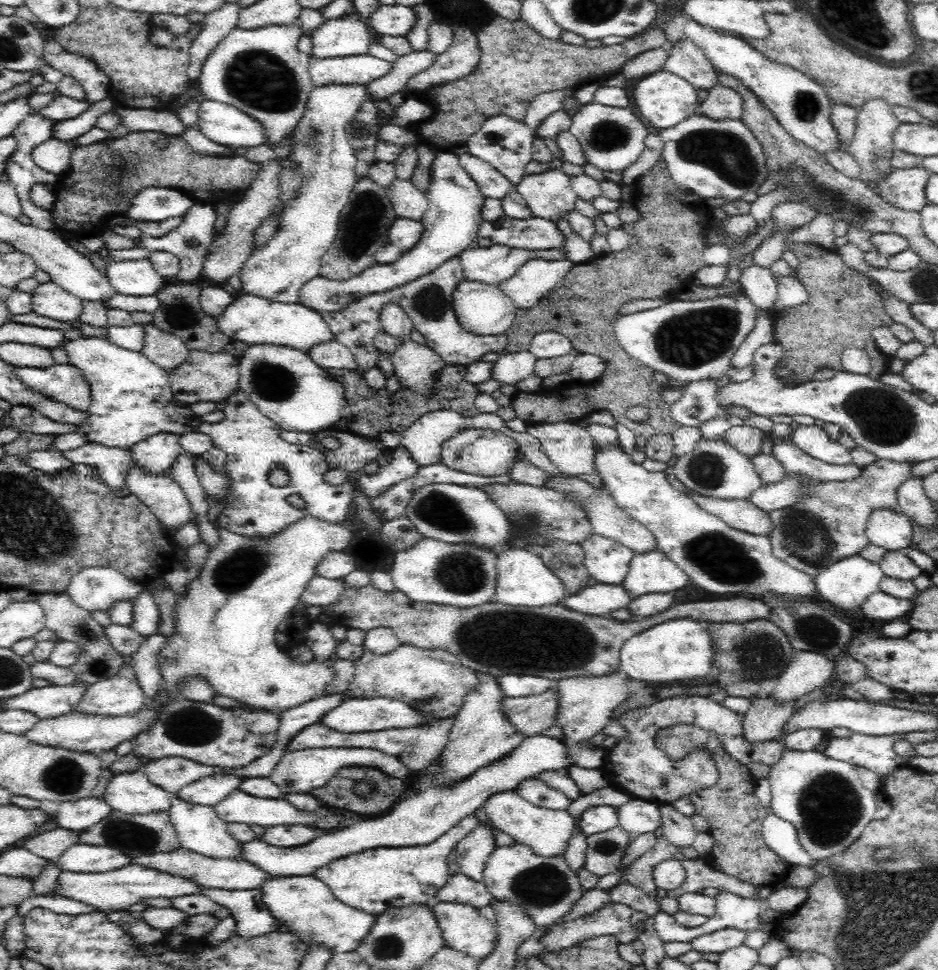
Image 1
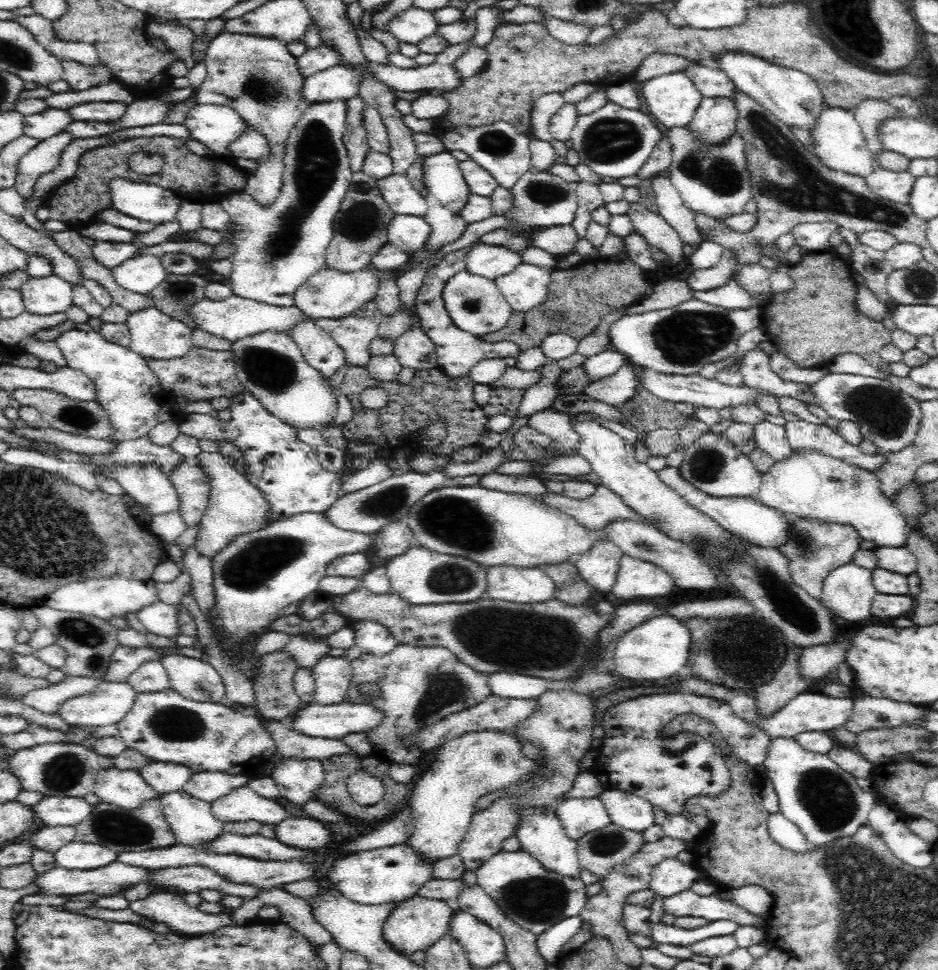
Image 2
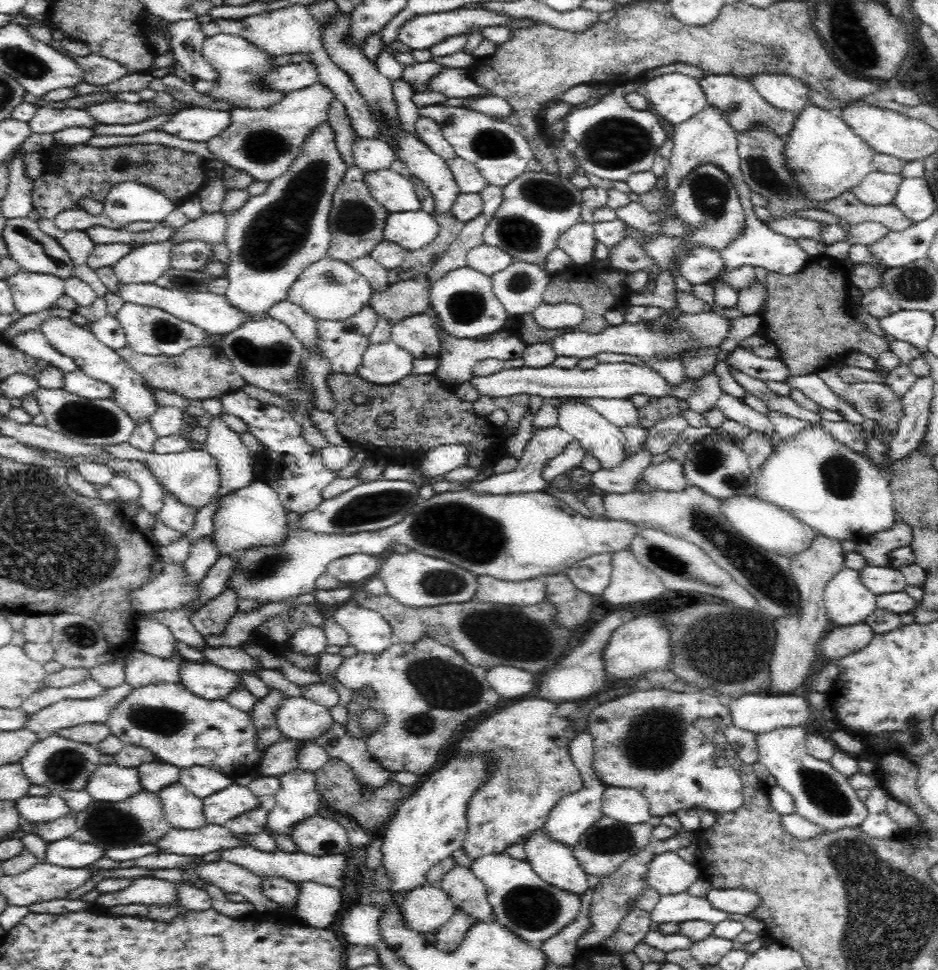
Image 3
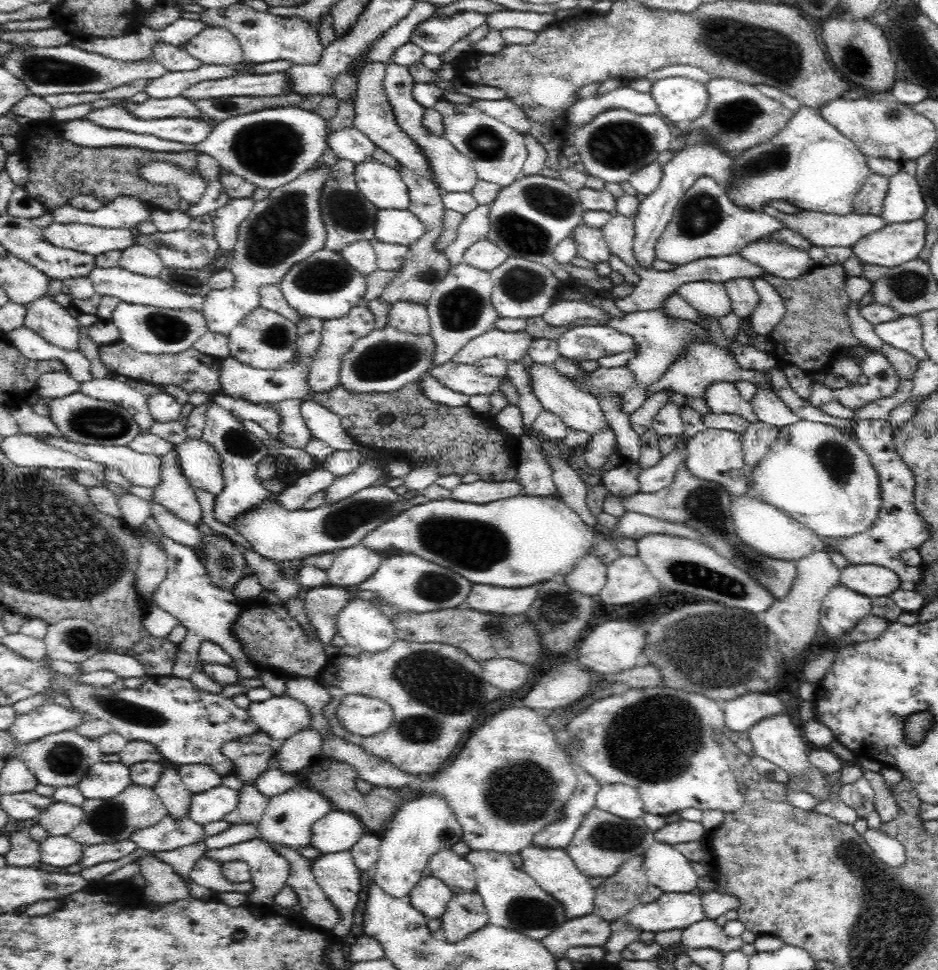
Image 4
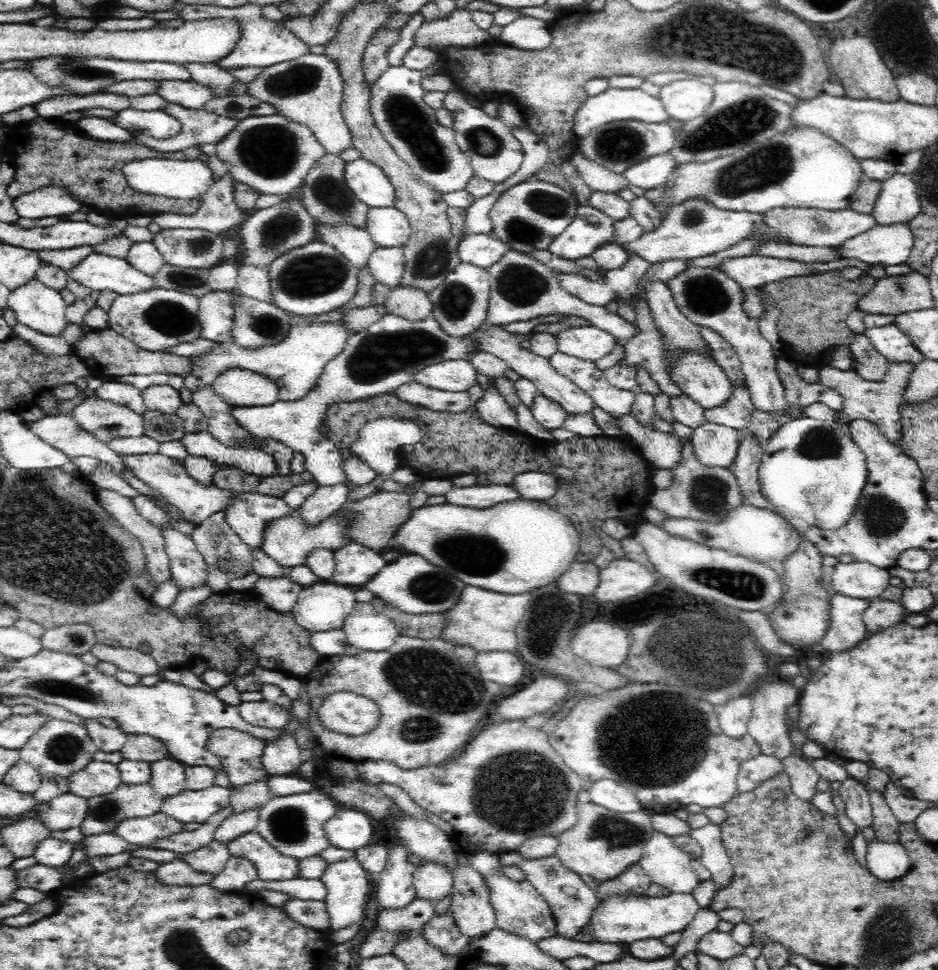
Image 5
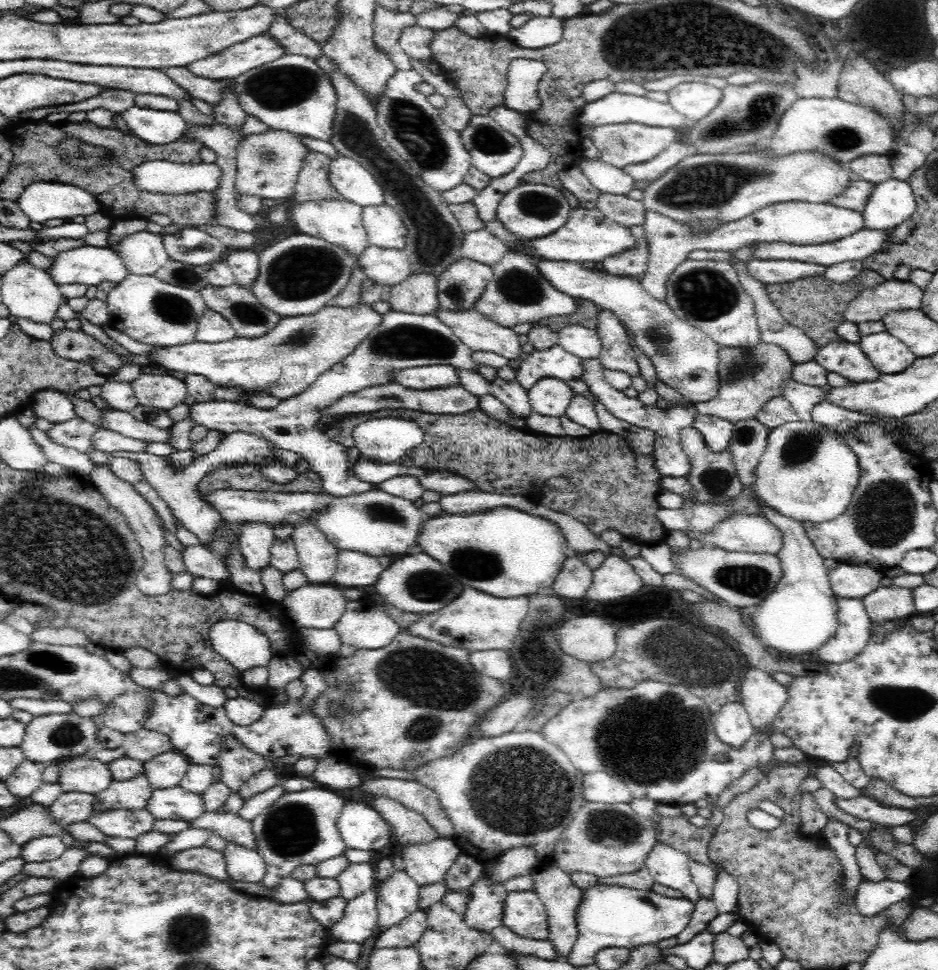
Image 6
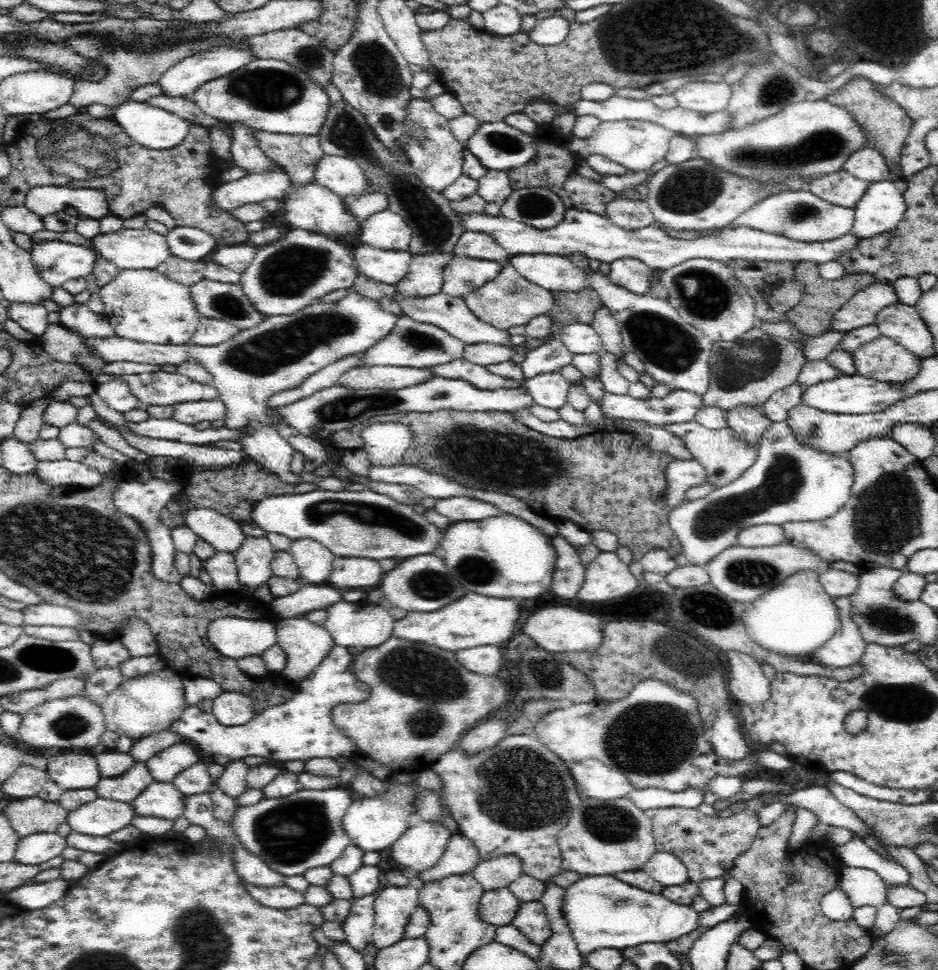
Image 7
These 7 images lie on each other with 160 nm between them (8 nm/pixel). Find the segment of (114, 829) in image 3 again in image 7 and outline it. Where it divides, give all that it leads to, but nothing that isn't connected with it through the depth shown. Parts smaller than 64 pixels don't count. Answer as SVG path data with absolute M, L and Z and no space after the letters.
M137 762L128 772L117 777L102 777L97 784L97 797L104 800L118 801L131 804L131 802L153 781L148 767Z

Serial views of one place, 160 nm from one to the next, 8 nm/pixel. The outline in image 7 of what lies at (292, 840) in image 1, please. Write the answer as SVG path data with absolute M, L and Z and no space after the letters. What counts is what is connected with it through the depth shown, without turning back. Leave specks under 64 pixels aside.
M392 783L383 797L370 797L351 801L342 818L342 826L350 842L364 852L381 852L391 847L408 828L408 816L414 812L414 790L416 784Z

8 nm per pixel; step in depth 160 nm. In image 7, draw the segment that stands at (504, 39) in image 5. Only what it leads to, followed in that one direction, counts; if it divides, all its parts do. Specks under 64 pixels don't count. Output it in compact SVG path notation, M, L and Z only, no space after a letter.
M557 12L555 16L538 20L534 28L528 33L524 32L524 34L527 34L530 41L538 44L538 46L556 46L556 44L560 44L560 42L563 42L566 39L569 32L570 20L570 14Z

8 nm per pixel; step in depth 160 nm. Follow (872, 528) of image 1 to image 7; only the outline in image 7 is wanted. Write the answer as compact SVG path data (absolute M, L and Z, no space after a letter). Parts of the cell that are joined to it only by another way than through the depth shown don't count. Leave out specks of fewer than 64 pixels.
M787 422L771 423L757 446L756 460L731 484L711 491L705 498L684 501L668 514L669 528L678 537L691 565L704 567L726 548L736 545L738 534L760 524L780 525L792 522L820 521L834 516L848 502L854 484L852 463L842 454L830 454L799 442Z

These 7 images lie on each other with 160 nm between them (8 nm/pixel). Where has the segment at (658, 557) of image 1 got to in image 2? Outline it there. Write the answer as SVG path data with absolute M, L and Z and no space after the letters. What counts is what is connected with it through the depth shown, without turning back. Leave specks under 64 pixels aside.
M624 556L610 592L620 600L634 600L662 596L675 587L674 579L664 569L644 560Z

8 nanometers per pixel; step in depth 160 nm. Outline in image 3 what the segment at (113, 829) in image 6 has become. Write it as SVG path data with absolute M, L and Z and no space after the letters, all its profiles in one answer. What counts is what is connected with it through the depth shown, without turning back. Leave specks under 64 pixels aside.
M208 823L196 830L178 830L171 826L167 835L157 840L155 845L178 856L204 856L249 844L226 827Z

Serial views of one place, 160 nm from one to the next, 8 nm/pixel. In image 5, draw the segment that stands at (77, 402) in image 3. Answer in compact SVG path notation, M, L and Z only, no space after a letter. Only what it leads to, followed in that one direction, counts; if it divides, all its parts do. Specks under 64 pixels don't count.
M86 393L84 400L68 414L80 429L106 445L112 439L138 437L145 432L142 415L92 393Z

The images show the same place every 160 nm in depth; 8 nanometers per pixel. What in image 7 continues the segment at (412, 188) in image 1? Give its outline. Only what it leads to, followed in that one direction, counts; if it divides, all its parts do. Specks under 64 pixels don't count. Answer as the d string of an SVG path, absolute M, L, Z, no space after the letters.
M326 154L316 165L315 179L342 199L347 196L364 196L373 191L360 165L342 156Z

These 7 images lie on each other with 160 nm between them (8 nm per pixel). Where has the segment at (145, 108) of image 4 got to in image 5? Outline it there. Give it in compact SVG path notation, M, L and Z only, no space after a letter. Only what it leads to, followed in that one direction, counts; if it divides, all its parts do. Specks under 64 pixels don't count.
M166 101L160 109L180 121L181 131L178 136L156 140L136 131L133 133L141 144L158 152L179 152L200 144L216 145L238 124L238 119L218 116L203 108L184 108L173 102Z

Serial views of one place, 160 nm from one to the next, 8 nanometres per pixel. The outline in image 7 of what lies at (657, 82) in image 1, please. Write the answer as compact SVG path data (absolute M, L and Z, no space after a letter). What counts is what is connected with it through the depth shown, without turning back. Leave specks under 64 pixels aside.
M690 82L673 93L676 104L695 113L720 112L731 97L731 86L726 82Z

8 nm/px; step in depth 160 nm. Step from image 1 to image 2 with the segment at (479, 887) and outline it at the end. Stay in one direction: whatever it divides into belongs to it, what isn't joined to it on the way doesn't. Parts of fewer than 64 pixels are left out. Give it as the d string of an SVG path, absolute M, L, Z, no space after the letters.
M465 870L462 878L458 880L429 880L417 890L417 895L430 900L442 900L455 905L457 898L469 888L476 886L477 876L475 871Z

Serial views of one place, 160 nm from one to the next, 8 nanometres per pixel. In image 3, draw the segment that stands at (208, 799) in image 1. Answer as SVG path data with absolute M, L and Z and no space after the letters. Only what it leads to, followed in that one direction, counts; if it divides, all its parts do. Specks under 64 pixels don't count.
M194 765L182 769L179 783L193 795L204 800L211 794L230 786L234 783L234 780L213 768Z

